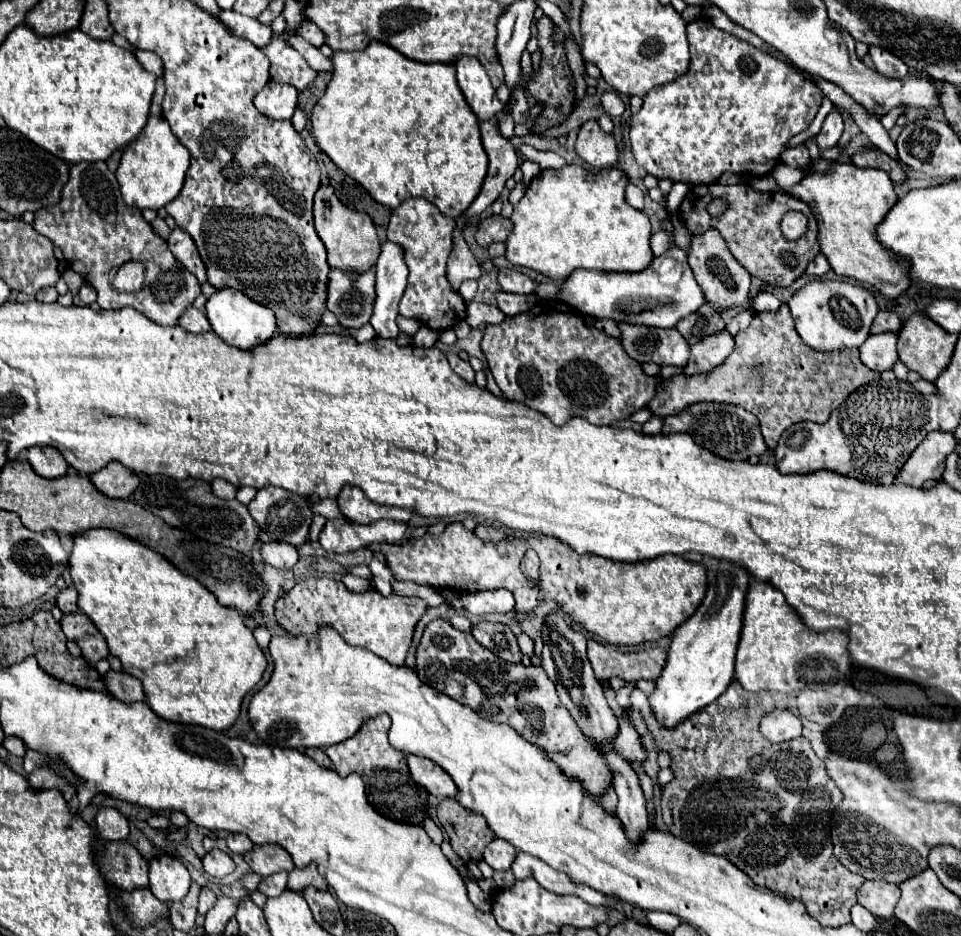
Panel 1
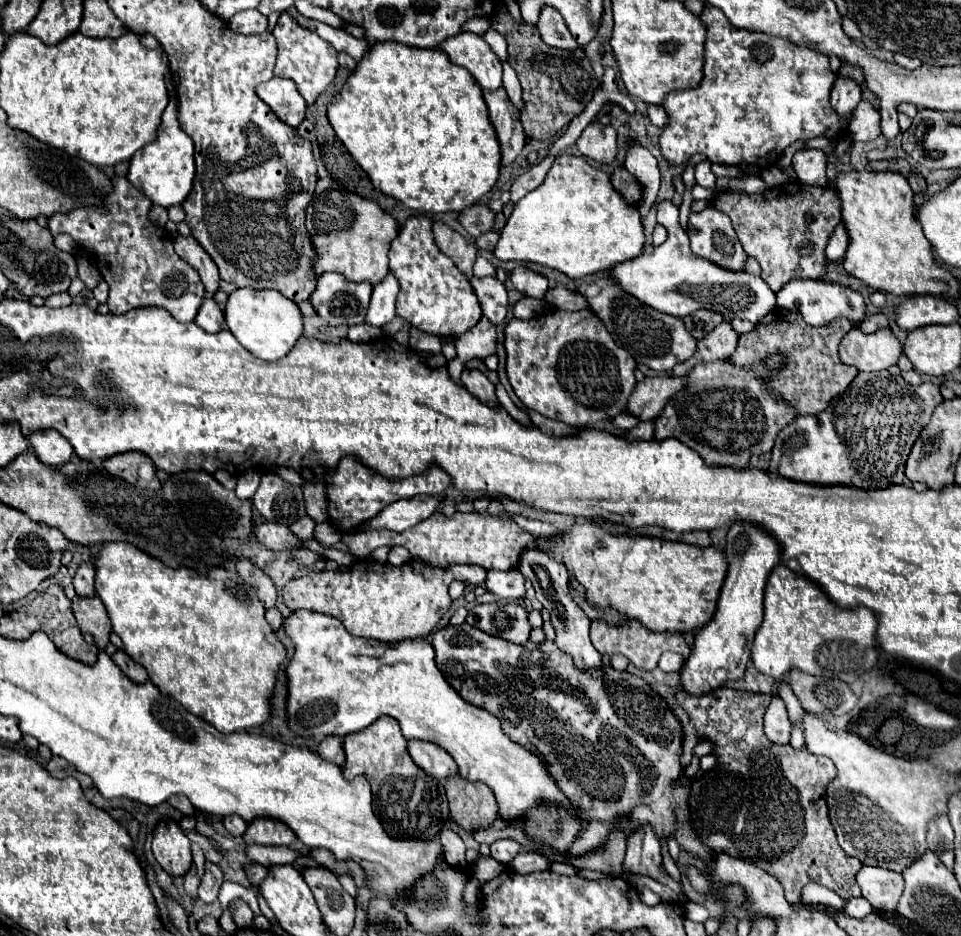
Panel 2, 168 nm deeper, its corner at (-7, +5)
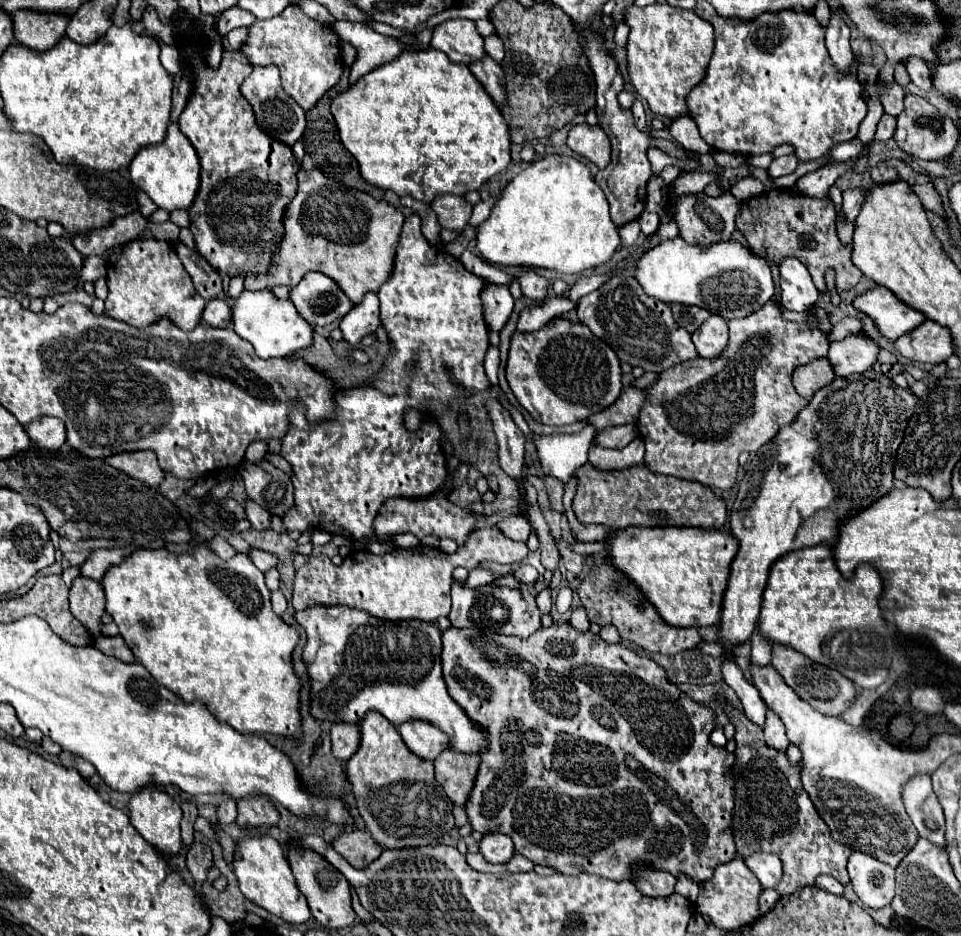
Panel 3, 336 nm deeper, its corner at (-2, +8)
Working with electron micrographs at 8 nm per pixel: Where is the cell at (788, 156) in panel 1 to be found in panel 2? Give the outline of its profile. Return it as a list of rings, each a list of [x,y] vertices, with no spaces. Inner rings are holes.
[[[799,150],[793,156],[793,170],[803,184],[827,186],[827,154],[823,150]]]

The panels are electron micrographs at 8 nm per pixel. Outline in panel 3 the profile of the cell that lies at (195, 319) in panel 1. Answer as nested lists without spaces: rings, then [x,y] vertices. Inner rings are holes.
[[[210,299],[204,307],[202,321],[210,327],[228,327],[230,325],[230,305],[224,299]]]

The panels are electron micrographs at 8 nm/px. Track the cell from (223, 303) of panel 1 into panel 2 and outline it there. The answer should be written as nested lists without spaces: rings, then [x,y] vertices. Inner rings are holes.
[[[237,288],[229,294],[225,308],[225,322],[233,336],[257,358],[273,362],[283,358],[293,344],[303,336],[303,316],[295,302],[283,298],[283,294],[275,290],[251,290]]]

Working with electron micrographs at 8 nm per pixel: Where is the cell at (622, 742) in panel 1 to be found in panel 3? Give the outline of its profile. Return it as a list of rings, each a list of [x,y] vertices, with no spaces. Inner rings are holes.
[[[554,623],[552,627],[540,627],[528,639],[506,637],[496,633],[480,633],[474,629],[450,627],[442,631],[442,669],[444,681],[450,697],[490,733],[490,747],[482,751],[482,763],[478,769],[478,783],[470,793],[470,803],[466,803],[466,813],[474,831],[480,833],[504,833],[512,837],[516,853],[530,859],[536,865],[550,865],[558,873],[578,875],[594,873],[604,879],[630,879],[630,863],[634,859],[646,859],[654,867],[662,867],[672,875],[686,873],[694,881],[702,883],[710,879],[714,867],[728,863],[734,853],[734,835],[730,835],[730,817],[732,817],[732,791],[730,791],[730,767],[734,755],[726,753],[724,747],[716,747],[708,741],[714,725],[714,713],[690,697],[686,697],[676,685],[666,679],[666,671],[648,657],[640,657],[634,651],[618,645],[608,645],[600,635],[572,631],[568,623]]]

